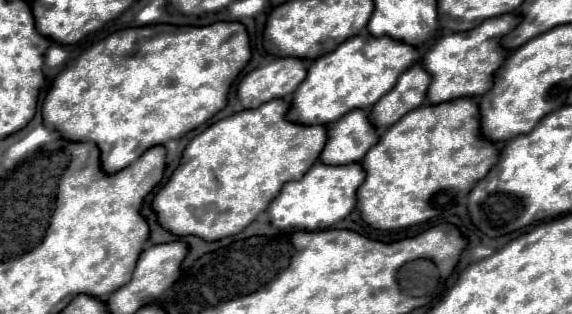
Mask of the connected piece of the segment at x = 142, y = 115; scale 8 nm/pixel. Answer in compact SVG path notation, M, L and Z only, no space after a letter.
M214 22L210 26L174 26L174 24L158 24L158 26L146 26L146 28L124 28L118 30L114 34L110 34L108 38L100 40L98 44L90 46L86 52L82 52L74 64L68 64L52 82L48 96L44 100L42 106L42 116L44 116L44 124L56 128L66 140L92 140L98 144L98 148L102 150L102 168L104 172L118 172L126 166L130 166L144 150L148 150L150 146L156 144L166 144L172 138L180 138L186 132L194 130L196 126L204 124L206 120L210 120L218 110L222 110L228 104L228 92L234 84L234 80L238 78L238 74L242 72L242 68L250 62L252 58L252 50L250 50L250 38L248 32L244 28L242 22Z

